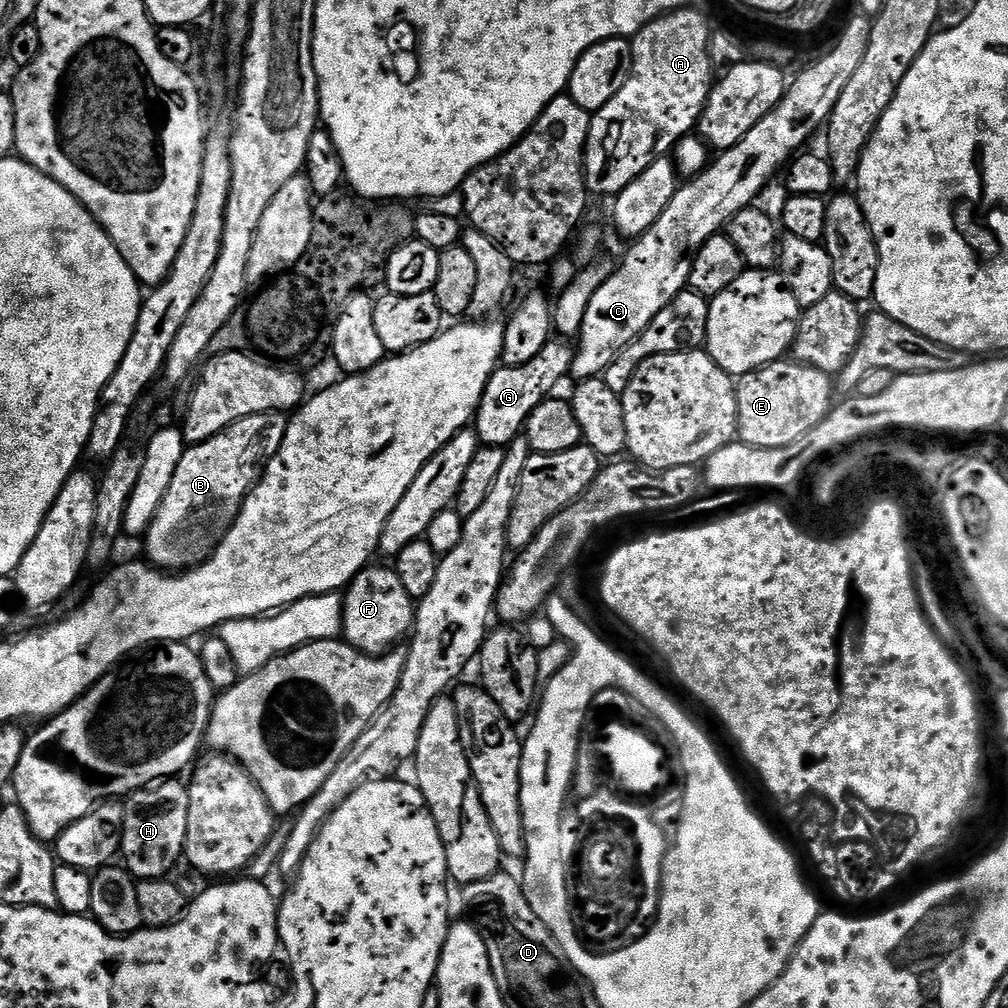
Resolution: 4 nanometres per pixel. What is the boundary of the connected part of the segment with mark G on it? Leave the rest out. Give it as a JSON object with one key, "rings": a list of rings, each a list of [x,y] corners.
{"rings":[[[553,338],[546,346],[542,346],[538,358],[530,358],[530,362],[522,366],[497,367],[486,382],[486,390],[474,417],[474,431],[479,436],[481,445],[493,444],[504,448],[523,433],[524,424],[532,411],[555,393],[552,391],[564,375],[567,377],[571,373],[573,351],[571,343]]]}

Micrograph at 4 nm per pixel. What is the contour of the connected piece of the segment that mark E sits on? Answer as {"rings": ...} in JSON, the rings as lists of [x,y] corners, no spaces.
{"rings":[[[781,358],[739,377],[736,384],[739,443],[755,448],[781,448],[810,434],[834,407],[832,380],[829,373],[801,364],[795,358]]]}

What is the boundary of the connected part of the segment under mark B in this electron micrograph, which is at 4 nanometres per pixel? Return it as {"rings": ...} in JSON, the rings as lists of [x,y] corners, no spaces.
{"rings":[[[263,412],[242,418],[231,424],[226,430],[214,434],[201,444],[185,447],[182,462],[178,462],[178,470],[174,470],[174,478],[170,482],[170,490],[162,498],[158,506],[158,514],[154,514],[154,522],[150,522],[142,543],[148,551],[147,559],[161,570],[187,570],[204,563],[212,557],[212,552],[223,540],[230,526],[238,518],[240,508],[249,492],[260,479],[265,463],[282,446],[282,438],[288,429],[289,417],[283,412]]]}

